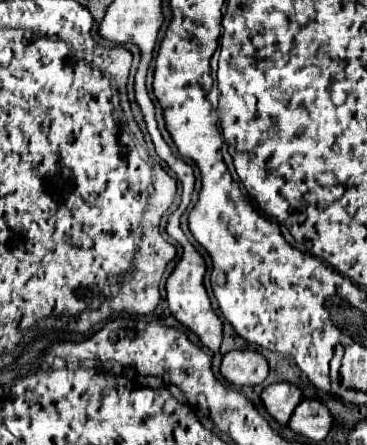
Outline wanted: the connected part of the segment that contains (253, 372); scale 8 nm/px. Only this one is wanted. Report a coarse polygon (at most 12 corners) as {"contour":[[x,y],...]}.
{"contour":[[229,351],[221,373],[237,387],[259,385],[269,363],[257,351]]}

